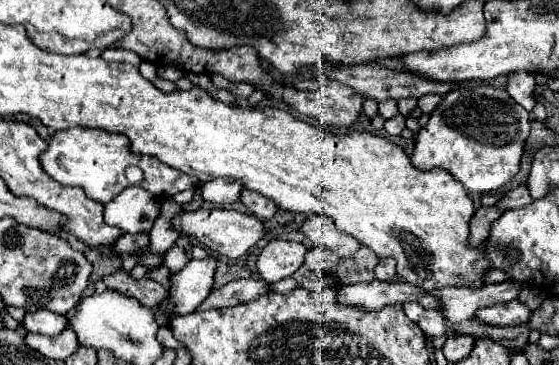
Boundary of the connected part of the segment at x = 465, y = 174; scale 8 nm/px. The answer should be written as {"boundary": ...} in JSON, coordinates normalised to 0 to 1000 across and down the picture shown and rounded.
{"boundary":[[[871,230],[850,236],[835,252],[803,252],[767,334],[750,356],[735,444],[742,460],[764,471],[792,460],[810,477],[839,526],[878,526],[907,510],[928,471],[939,389],[950,356],[946,307],[928,290],[907,247]]]}

